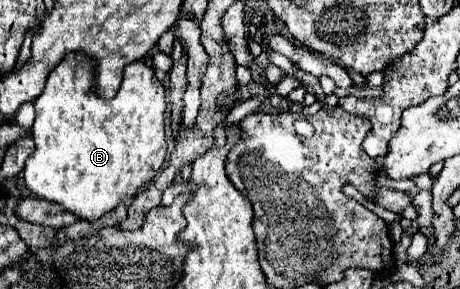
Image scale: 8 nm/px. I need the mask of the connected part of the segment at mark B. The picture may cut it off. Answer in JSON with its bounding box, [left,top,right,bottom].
[23,51,165,221]

